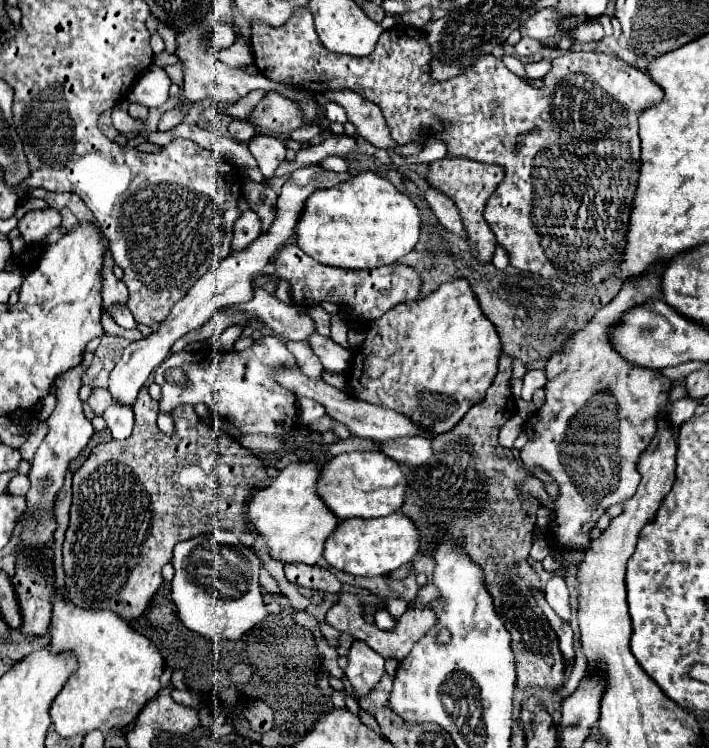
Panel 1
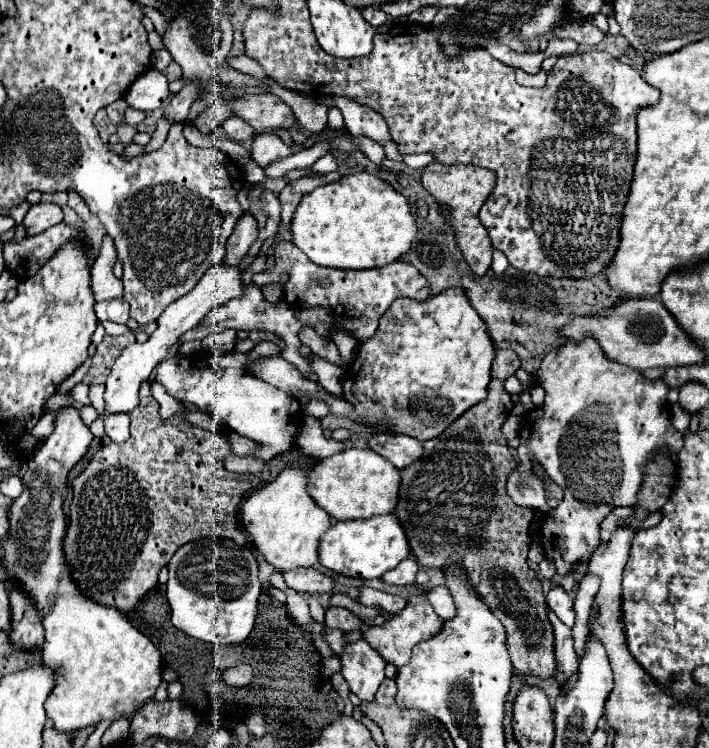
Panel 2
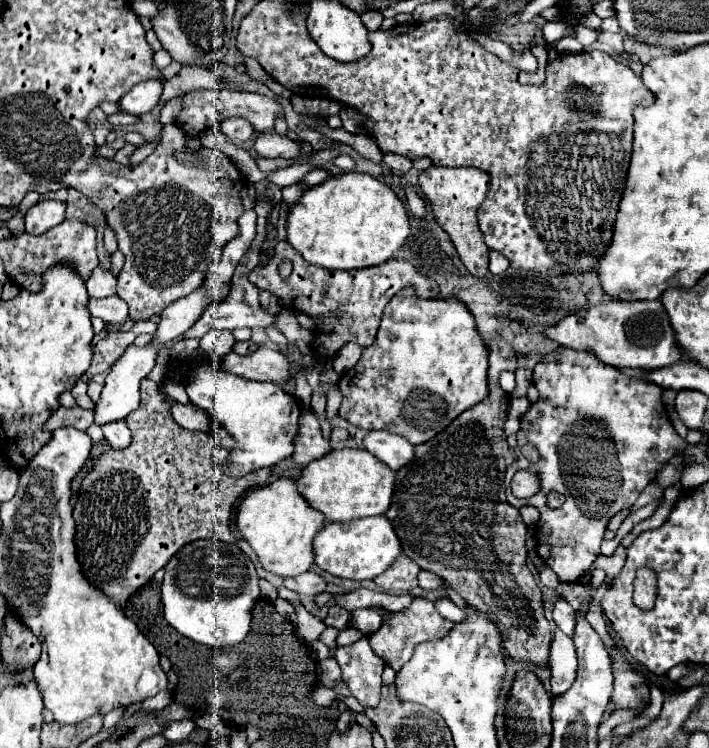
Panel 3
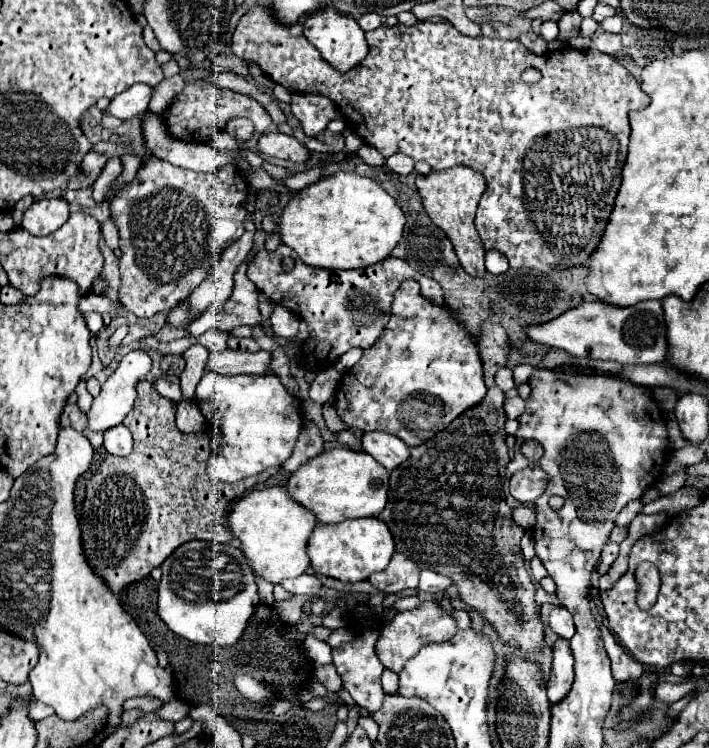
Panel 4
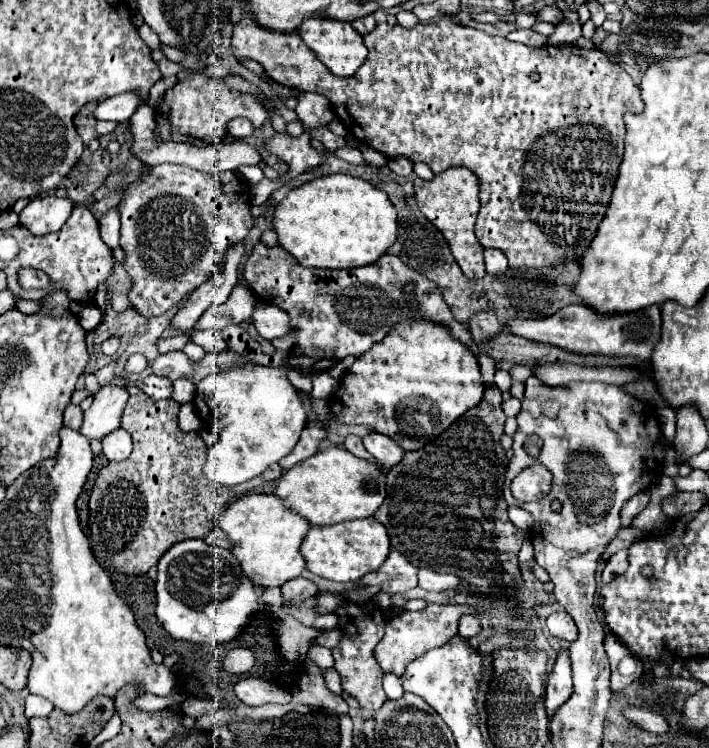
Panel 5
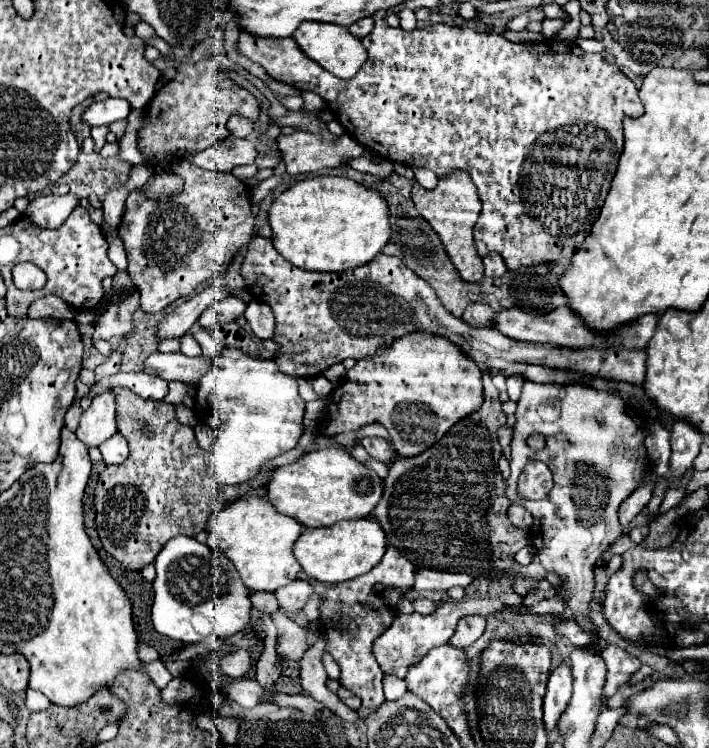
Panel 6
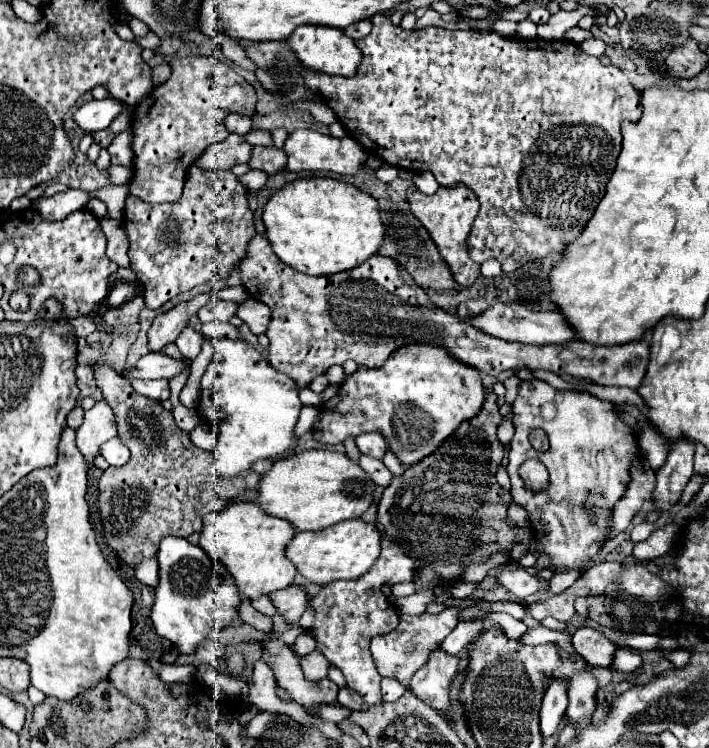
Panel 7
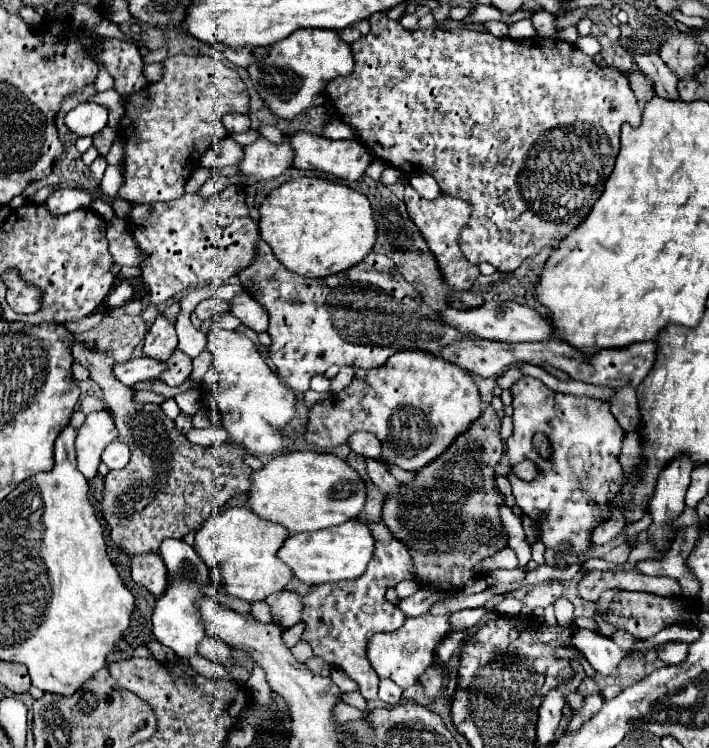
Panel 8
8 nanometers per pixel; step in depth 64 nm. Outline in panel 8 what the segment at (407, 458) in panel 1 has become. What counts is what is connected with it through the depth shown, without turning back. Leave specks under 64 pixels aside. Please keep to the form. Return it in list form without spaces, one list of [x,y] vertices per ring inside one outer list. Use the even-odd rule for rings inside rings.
[[[354,432],[348,438],[348,444],[356,454],[364,458],[380,458],[380,452],[382,452],[380,440],[376,440],[376,436],[372,436],[370,432]]]

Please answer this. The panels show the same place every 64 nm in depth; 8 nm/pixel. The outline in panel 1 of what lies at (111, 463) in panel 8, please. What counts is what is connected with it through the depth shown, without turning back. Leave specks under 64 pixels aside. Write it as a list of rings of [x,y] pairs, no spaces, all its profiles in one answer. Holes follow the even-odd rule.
[[[112,404],[106,412],[104,412],[104,420],[108,424],[108,430],[112,432],[112,438],[116,440],[124,440],[132,434],[132,426],[134,426],[134,412],[132,406],[126,404]]]

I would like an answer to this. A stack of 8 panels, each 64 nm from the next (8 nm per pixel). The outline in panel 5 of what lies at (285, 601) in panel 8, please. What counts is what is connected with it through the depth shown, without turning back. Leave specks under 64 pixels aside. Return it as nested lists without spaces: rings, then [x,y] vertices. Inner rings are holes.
[[[298,576],[296,580],[288,580],[288,584],[282,586],[282,594],[284,594],[284,600],[306,600],[314,594],[318,594],[318,588],[312,580],[306,580],[302,576]]]

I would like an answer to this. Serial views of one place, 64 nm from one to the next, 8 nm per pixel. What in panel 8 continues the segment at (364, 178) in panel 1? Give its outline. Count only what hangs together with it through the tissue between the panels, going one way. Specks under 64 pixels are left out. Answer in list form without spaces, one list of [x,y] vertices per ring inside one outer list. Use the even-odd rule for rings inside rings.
[[[294,178],[272,190],[268,198],[260,204],[260,238],[270,244],[274,256],[288,270],[308,278],[324,278],[356,266],[360,260],[364,260],[364,256],[374,250],[376,220],[370,200],[354,188],[336,184],[326,178]]]

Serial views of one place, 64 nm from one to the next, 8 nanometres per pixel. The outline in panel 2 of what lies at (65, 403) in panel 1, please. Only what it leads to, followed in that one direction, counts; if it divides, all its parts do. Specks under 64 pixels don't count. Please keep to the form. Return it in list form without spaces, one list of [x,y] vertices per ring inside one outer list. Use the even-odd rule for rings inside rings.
[[[62,406],[56,412],[54,432],[42,444],[38,444],[28,458],[28,472],[22,478],[24,492],[14,500],[14,506],[10,510],[10,532],[6,542],[2,544],[2,562],[6,564],[12,580],[18,580],[26,588],[26,592],[44,614],[46,640],[42,660],[58,670],[56,688],[46,700],[46,714],[54,722],[54,728],[58,732],[72,732],[86,726],[96,726],[102,720],[132,720],[134,712],[142,704],[146,704],[146,700],[154,698],[154,692],[162,680],[162,656],[158,648],[144,634],[140,634],[122,612],[118,612],[116,608],[100,606],[80,596],[80,590],[72,582],[70,570],[64,560],[62,540],[66,534],[66,522],[62,502],[66,498],[66,476],[72,466],[86,454],[92,438],[94,436],[90,432],[90,426],[82,422],[78,408]]]

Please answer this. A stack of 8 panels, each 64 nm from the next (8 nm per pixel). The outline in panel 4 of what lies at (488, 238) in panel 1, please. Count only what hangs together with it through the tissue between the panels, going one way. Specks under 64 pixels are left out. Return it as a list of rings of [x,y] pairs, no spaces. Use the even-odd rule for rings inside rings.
[[[454,166],[448,170],[432,170],[430,174],[416,176],[416,188],[422,196],[422,204],[432,218],[432,222],[446,232],[450,242],[454,244],[454,250],[458,254],[458,260],[462,268],[470,276],[484,276],[484,244],[480,244],[480,236],[474,228],[474,216],[476,216],[476,204],[480,202],[480,196],[484,194],[484,176],[480,176],[476,170],[468,166]]]

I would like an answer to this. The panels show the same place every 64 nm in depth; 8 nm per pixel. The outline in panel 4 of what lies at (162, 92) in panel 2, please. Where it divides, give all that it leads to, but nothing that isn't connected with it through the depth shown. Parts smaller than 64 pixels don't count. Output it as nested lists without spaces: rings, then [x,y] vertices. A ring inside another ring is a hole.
[[[134,84],[132,88],[128,88],[126,92],[122,92],[110,102],[110,106],[106,108],[106,114],[112,114],[122,120],[142,116],[144,112],[148,112],[152,92],[154,88],[148,84]]]

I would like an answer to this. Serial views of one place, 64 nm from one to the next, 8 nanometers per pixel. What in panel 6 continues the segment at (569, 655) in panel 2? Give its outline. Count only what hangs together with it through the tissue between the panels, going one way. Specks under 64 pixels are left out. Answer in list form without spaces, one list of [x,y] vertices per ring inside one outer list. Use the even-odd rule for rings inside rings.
[[[562,662],[548,680],[548,690],[544,696],[544,726],[552,730],[556,726],[558,716],[564,712],[568,700],[572,696],[572,674],[570,666]]]

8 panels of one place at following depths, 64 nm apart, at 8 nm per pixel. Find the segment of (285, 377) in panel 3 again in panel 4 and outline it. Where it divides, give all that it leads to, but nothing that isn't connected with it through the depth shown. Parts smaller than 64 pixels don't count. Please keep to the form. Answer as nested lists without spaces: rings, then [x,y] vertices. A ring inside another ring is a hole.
[[[224,350],[220,354],[210,356],[206,366],[208,370],[220,374],[256,374],[256,376],[270,376],[272,372],[272,352],[258,350],[258,352],[234,352]]]

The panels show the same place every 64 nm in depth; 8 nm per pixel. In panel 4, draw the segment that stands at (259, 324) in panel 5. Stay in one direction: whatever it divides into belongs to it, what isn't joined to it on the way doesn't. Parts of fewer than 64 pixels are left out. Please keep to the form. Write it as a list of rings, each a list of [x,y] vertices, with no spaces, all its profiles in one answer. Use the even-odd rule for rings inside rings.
[[[276,306],[272,316],[270,316],[270,326],[272,326],[272,332],[276,336],[282,336],[286,340],[294,340],[296,334],[298,334],[298,322],[300,318],[290,312],[288,308],[284,306]]]

